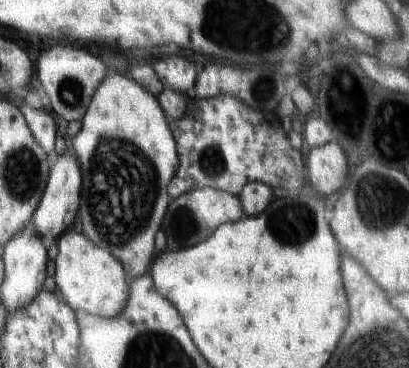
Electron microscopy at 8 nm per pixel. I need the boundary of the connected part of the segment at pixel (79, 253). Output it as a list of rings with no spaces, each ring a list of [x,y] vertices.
[[[67,232],[67,236],[59,240],[58,249],[52,282],[75,313],[85,311],[109,318],[124,311],[129,299],[129,280],[119,260],[107,249],[99,247],[84,234],[77,232]]]

